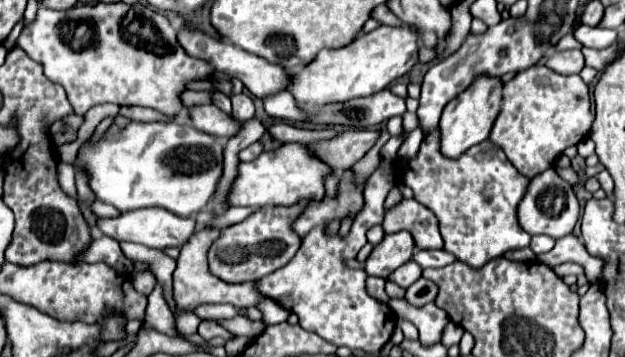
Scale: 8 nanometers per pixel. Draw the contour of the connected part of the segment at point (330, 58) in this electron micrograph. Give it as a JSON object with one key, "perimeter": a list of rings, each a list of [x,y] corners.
{"perimeter":[[[378,27],[366,35],[358,35],[352,43],[340,49],[322,49],[314,61],[302,67],[298,73],[288,75],[286,91],[294,95],[300,103],[328,105],[328,103],[346,103],[356,97],[372,95],[382,91],[398,77],[404,77],[416,65],[418,37],[412,27]]]}

